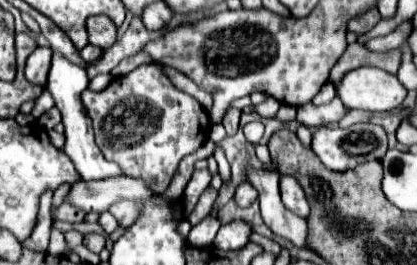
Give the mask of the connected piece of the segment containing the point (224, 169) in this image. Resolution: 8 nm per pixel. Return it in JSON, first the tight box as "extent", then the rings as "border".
{"extent":[214,147,231,182],"border":[[[216,147],[215,153],[214,153],[214,158],[218,164],[219,174],[222,178],[222,181],[223,182],[229,181],[229,179],[231,177],[230,165],[225,157],[224,152],[222,151],[222,149],[220,147]]]}

